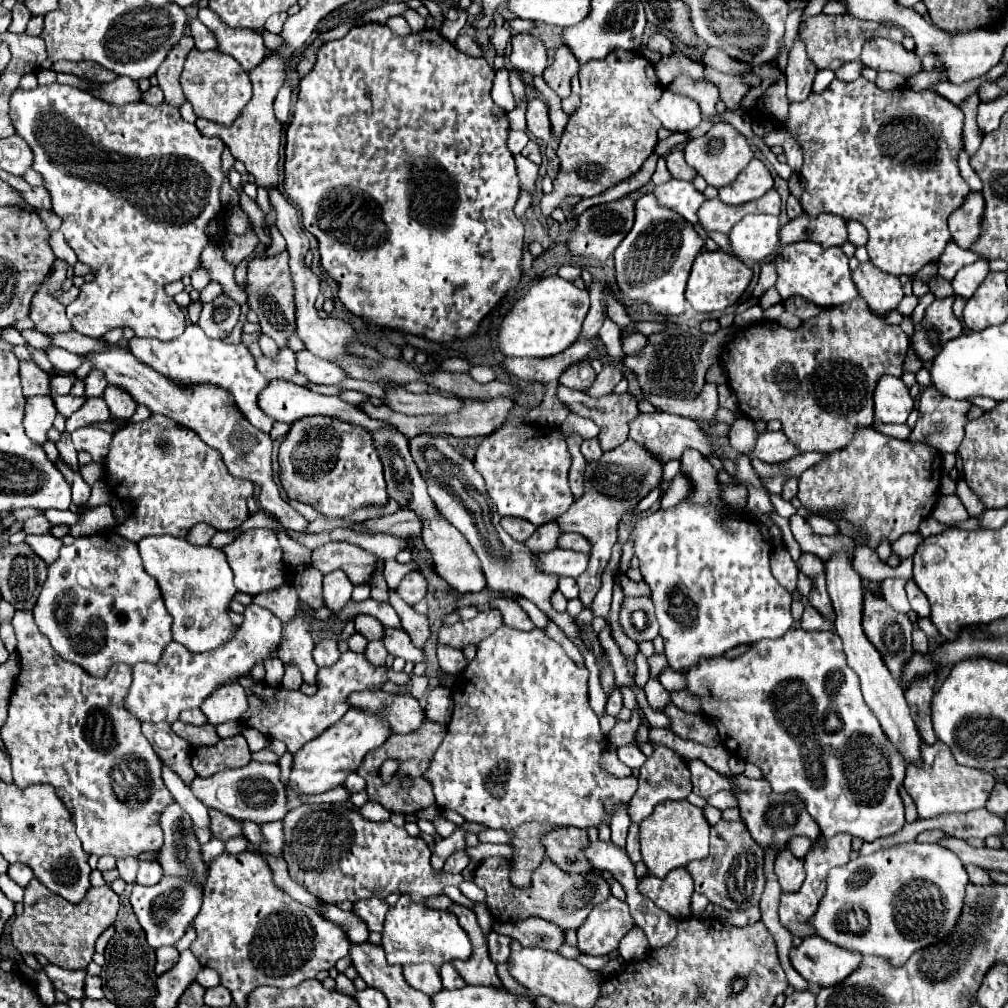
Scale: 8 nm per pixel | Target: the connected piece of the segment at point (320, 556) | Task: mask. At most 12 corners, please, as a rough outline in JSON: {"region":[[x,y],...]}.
{"region":[[347,541],[315,549],[323,575],[341,569],[353,585],[371,585],[377,555]]}

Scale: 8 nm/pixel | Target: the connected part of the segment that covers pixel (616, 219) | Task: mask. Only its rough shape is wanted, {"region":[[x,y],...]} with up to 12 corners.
{"region":[[629,197],[579,215],[569,249],[605,261],[631,231]]}

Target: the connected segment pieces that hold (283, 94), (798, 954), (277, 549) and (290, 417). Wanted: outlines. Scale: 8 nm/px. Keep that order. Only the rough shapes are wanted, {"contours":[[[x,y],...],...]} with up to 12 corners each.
{"contours":[[[283,85],[275,99],[275,117],[289,119],[291,89]],[[815,935],[791,949],[807,983],[849,977],[861,955]],[[249,529],[223,547],[241,593],[289,581],[275,531]],[[271,381],[259,405],[275,421],[329,415],[369,431],[389,423],[339,397]]]}

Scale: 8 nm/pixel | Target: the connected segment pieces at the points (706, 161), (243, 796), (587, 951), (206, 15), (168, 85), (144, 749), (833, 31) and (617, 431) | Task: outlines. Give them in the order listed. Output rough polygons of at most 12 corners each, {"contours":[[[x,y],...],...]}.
{"contours":[[[715,123],[685,145],[687,163],[721,189],[753,159],[747,139]],[[277,763],[197,777],[207,807],[257,825],[283,821],[287,795]],[[609,897],[579,927],[583,955],[609,955],[633,929],[625,901]],[[211,9],[199,19],[215,33],[219,51],[249,73],[265,57],[263,37],[251,29],[225,27]],[[185,35],[157,71],[165,103],[181,107],[185,95],[179,85],[185,57],[195,47]],[[15,611],[21,675],[1,739],[51,783],[83,851],[163,845],[173,797],[125,709]],[[819,13],[799,27],[817,69],[857,61],[873,35],[851,15]],[[559,385],[571,411],[601,427],[603,451],[623,445],[639,415],[629,393],[593,399]]]}

